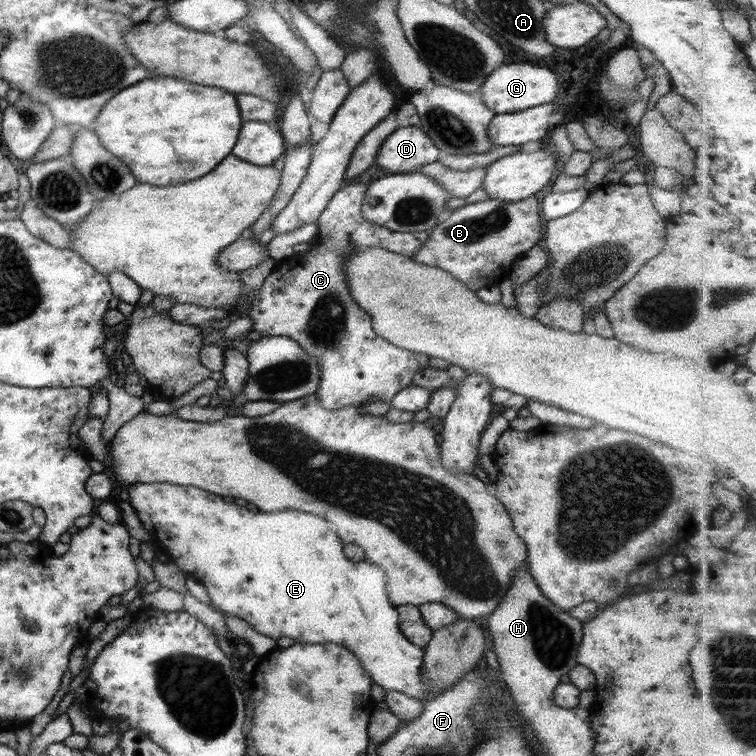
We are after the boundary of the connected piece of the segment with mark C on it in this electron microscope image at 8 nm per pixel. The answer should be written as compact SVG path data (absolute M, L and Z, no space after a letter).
M350 183L344 187L342 187L328 203L326 210L320 215L320 218L317 220L317 226L319 227L319 241L316 242L315 245L311 245L304 250L304 258L302 257L288 257L283 259L281 262L276 263L276 268L273 269L270 275L268 275L258 291L254 291L250 286L244 283L244 290L242 290L242 294L239 296L237 303L244 302L245 298L250 298L248 302L250 302L250 312L248 312L247 316L252 319L253 322L253 330L258 330L261 336L270 337L270 336L286 336L291 338L294 342L297 342L300 345L300 348L306 353L309 354L312 358L317 360L320 369L320 382L317 386L317 391L315 395L319 398L321 402L322 408L326 410L338 410L340 408L344 408L345 406L361 406L361 404L366 404L371 402L371 398L375 396L376 401L380 402L390 402L394 395L397 392L400 392L403 388L410 386L413 384L413 376L415 372L422 366L428 365L429 357L425 354L418 354L414 352L410 352L409 350L404 350L386 342L385 338L380 338L373 329L372 321L370 315L367 312L360 308L356 304L356 301L350 296L350 291L348 291L348 283L345 277L345 272L343 272L343 262L350 256L353 255L354 251L358 249L367 247L367 246L377 246L390 252L401 254L405 257L410 257L413 255L413 252L419 247L422 246L423 242L426 242L426 239L429 237L429 232L416 232L413 233L401 233L394 232L392 230L388 230L383 226L378 226L377 224L371 224L368 222L361 213L361 204L363 198L365 197L367 191L367 185L364 183Z

